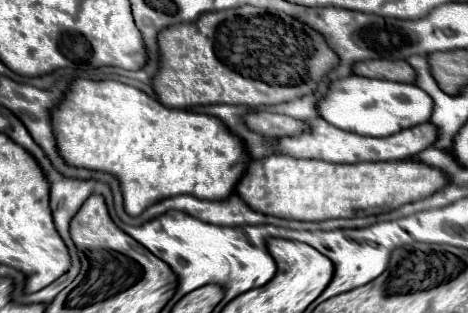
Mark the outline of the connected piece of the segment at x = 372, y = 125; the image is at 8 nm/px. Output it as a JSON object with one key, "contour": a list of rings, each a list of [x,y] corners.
{"contour":[[[348,75],[344,79],[332,81],[324,99],[318,103],[318,113],[334,127],[352,131],[368,137],[390,137],[408,127],[428,123],[432,117],[434,101],[414,83],[396,83],[384,79],[368,79],[358,75]]]}

